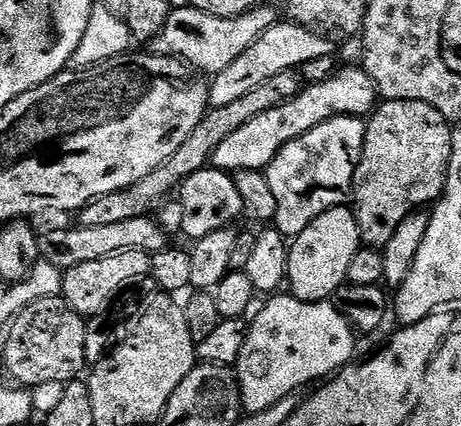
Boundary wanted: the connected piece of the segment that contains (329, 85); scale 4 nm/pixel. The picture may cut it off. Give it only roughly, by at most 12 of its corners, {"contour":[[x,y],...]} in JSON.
{"contour":[[349,64],[255,116],[215,148],[226,172],[264,171],[291,140],[368,115],[377,85]]}

